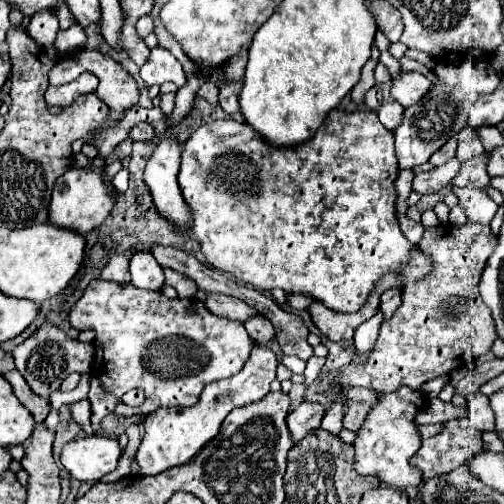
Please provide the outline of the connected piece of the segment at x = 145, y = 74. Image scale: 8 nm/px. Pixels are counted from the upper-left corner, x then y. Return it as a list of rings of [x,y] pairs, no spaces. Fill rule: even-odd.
[[[157,46],[151,50],[151,56],[145,66],[141,66],[141,78],[147,86],[163,84],[163,82],[175,82],[179,88],[185,86],[185,72],[181,62],[173,54],[169,54],[165,48]]]

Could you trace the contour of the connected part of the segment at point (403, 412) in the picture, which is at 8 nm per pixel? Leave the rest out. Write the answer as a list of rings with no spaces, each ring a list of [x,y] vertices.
[[[401,386],[391,394],[379,394],[377,400],[379,402],[373,404],[357,430],[357,438],[353,442],[353,468],[357,474],[377,476],[381,482],[387,482],[399,490],[405,490],[407,486],[419,486],[421,474],[409,466],[409,458],[421,448],[415,416],[421,412],[421,408],[425,408],[425,396],[421,390],[409,390],[407,386]]]

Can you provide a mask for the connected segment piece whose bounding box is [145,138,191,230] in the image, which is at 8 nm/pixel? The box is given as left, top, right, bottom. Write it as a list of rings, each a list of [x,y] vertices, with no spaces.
[[[163,138],[145,166],[145,184],[153,194],[157,212],[165,216],[177,230],[191,226],[191,210],[177,186],[181,148],[175,138]]]

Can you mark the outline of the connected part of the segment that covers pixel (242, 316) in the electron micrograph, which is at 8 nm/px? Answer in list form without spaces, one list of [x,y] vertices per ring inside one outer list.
[[[205,292],[205,308],[209,308],[211,312],[219,314],[219,316],[227,316],[231,320],[239,320],[245,322],[249,316],[257,314],[255,308],[247,306],[243,300],[233,298],[233,296],[225,296],[225,294],[215,294],[215,292]]]

